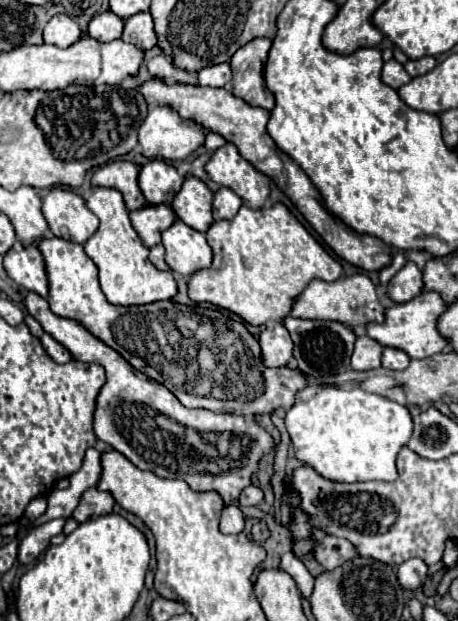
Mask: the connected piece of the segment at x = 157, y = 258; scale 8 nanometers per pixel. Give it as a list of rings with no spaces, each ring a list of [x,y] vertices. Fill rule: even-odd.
[[[159,243],[159,245],[155,245],[155,247],[151,247],[151,255],[149,255],[149,261],[157,267],[157,269],[163,269],[163,271],[169,271],[169,267],[167,267],[167,263],[163,261],[163,245]]]

